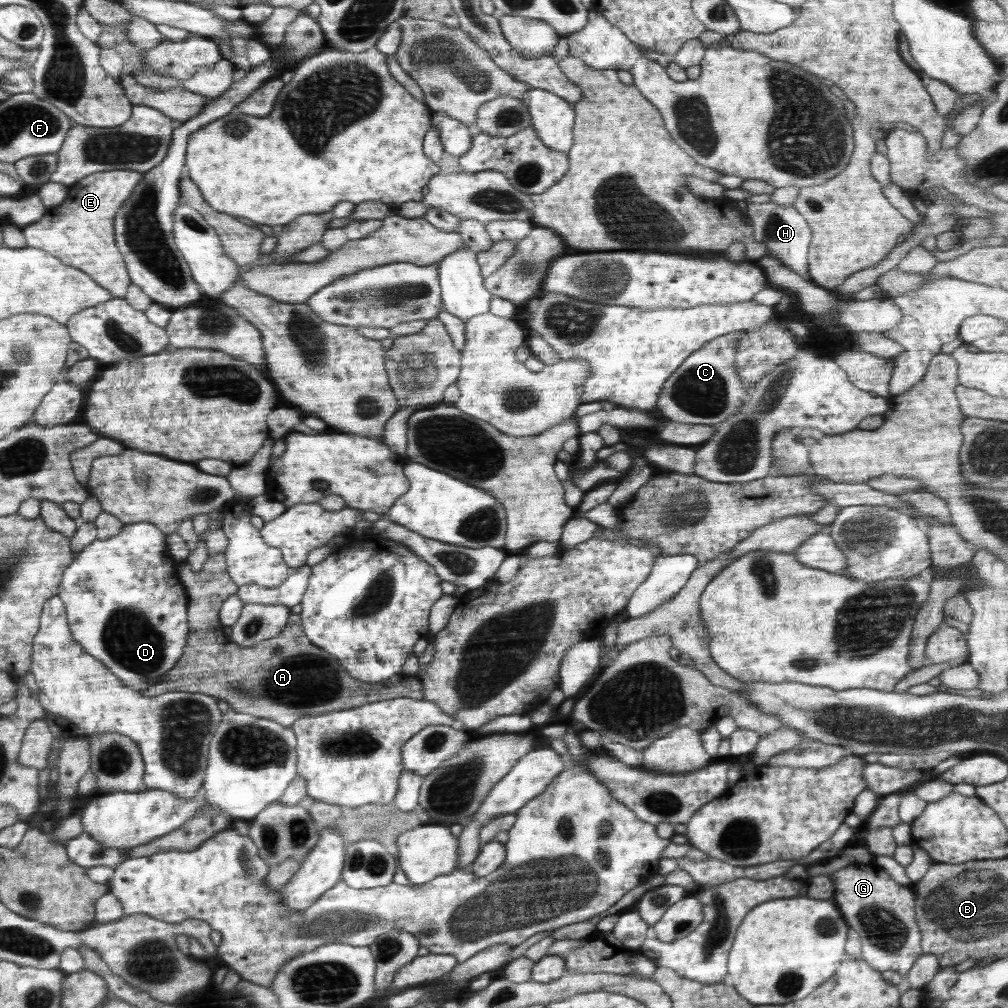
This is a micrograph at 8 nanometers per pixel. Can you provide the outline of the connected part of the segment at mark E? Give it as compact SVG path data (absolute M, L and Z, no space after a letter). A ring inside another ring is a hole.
M124 169L99 172L74 183L62 205L46 210L41 220L22 229L26 246L52 253L66 265L88 273L114 297L124 298L132 278L117 246L114 221L142 178L143 173Z

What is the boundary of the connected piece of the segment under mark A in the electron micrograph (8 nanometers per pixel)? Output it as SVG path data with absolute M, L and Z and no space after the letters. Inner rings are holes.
M210 555L199 572L185 569L180 573L187 592L189 642L182 658L156 685L146 690L146 697L166 692L192 692L223 700L237 713L274 720L290 727L296 720L318 712L338 708L356 708L358 704L408 698L423 700L421 682L417 676L400 673L382 684L362 684L338 663L338 659L312 644L305 635L300 614L291 613L288 624L274 638L256 646L244 648L232 644L220 624L220 607L226 598L237 593L237 586L226 572L225 555ZM338 688L338 694L336 694Z

